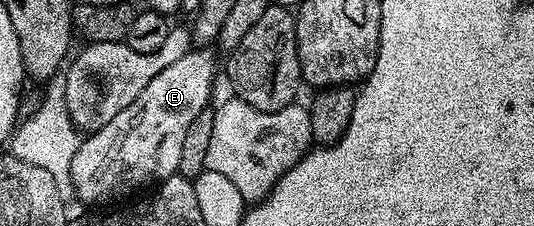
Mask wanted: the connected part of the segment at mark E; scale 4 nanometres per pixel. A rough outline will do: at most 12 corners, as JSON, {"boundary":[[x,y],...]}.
{"boundary":[[211,49],[161,69],[90,132],[74,198],[107,205],[178,172],[186,129],[208,107]]}

